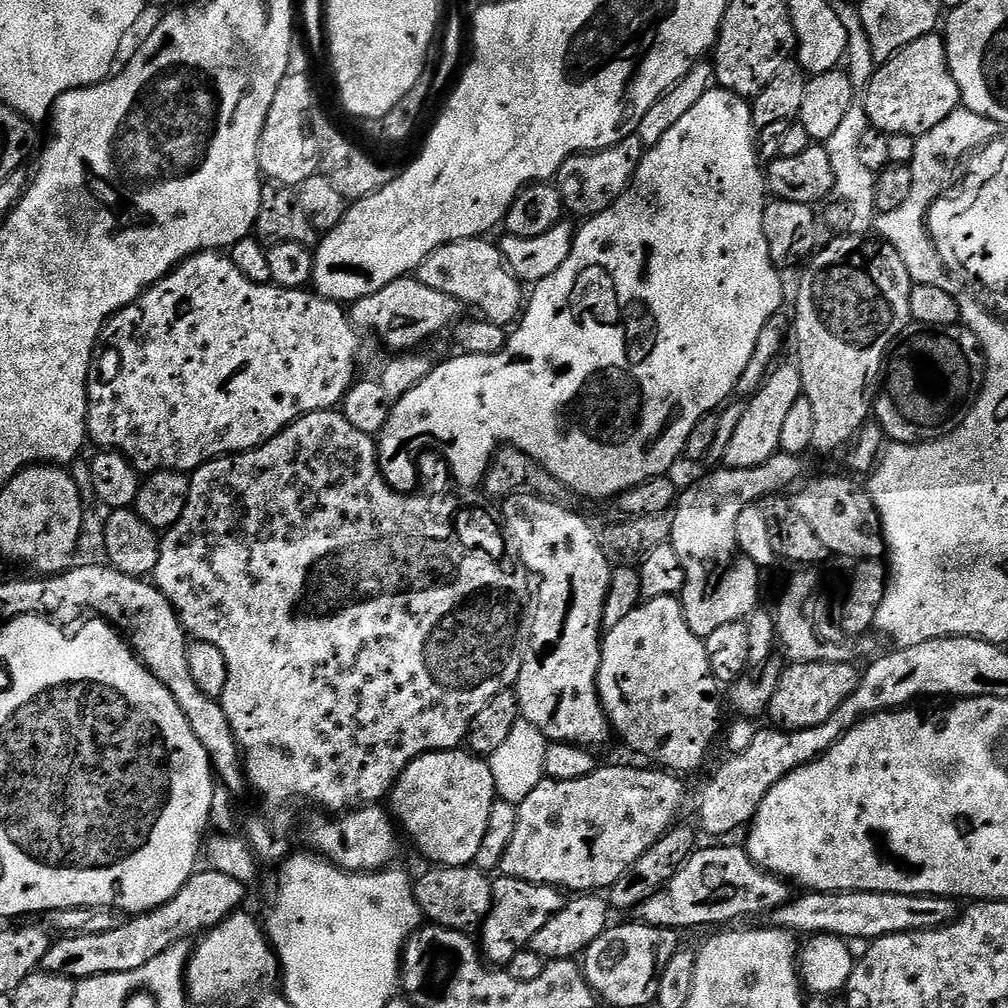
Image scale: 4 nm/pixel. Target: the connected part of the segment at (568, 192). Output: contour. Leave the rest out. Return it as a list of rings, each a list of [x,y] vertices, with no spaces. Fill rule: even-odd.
[[[635,135],[600,152],[581,152],[566,158],[554,177],[554,187],[560,193],[560,201],[565,209],[579,218],[591,218],[612,207],[636,176],[645,151],[646,145],[641,142],[639,135]]]

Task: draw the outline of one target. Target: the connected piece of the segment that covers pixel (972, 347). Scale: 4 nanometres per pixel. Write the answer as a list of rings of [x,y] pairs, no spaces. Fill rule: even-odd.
[[[913,323],[892,343],[884,357],[884,371],[874,405],[875,419],[880,419],[880,431],[897,444],[925,444],[927,440],[941,440],[968,417],[984,384],[985,367],[984,350],[969,328],[960,324],[926,326]]]

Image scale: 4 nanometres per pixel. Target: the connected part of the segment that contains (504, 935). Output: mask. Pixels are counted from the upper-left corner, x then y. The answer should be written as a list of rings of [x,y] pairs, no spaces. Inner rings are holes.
[[[503,874],[497,875],[495,879],[491,881],[492,905],[478,929],[478,947],[489,964],[506,966],[510,958],[529,947],[534,934],[538,934],[538,930],[542,930],[542,926],[546,926],[546,922],[554,918],[558,910],[562,910],[566,896],[561,889],[549,884],[535,884]]]

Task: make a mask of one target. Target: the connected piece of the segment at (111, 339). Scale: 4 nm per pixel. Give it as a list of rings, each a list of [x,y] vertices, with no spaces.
[[[213,250],[211,252],[198,252],[195,256],[191,256],[189,260],[183,260],[177,268],[174,269],[168,276],[162,277],[154,287],[143,292],[138,299],[136,299],[130,306],[126,306],[121,312],[116,313],[107,324],[104,325],[102,333],[103,339],[108,340],[108,348],[116,355],[116,377],[113,380],[96,380],[96,378],[89,379],[88,382],[88,440],[91,443],[96,443],[95,446],[100,450],[107,450],[110,452],[121,452],[121,454],[130,461],[136,468],[137,472],[141,474],[151,474],[154,472],[182,472],[191,474],[197,468],[207,464],[209,460],[214,460],[222,456],[231,456],[237,452],[248,452],[251,448],[259,448],[261,444],[266,443],[270,438],[274,438],[288,427],[300,416],[305,416],[311,412],[327,412],[335,409],[337,405],[343,401],[348,389],[352,387],[354,381],[357,379],[356,363],[360,360],[360,336],[355,324],[352,323],[352,317],[341,305],[334,300],[327,300],[324,296],[316,295],[315,291],[305,290],[302,288],[277,288],[275,284],[255,284],[250,282],[250,278],[246,278],[246,274],[242,274],[242,270],[238,270],[238,266],[234,266],[231,255],[225,254],[220,250]]]

